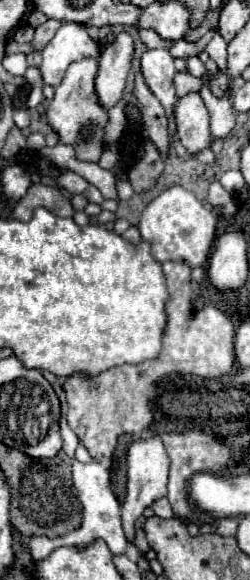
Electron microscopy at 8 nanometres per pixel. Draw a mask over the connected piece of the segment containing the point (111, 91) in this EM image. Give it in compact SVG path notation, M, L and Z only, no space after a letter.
M121 32L115 42L111 42L105 52L99 56L99 72L95 78L95 92L99 98L99 104L109 110L123 98L125 90L125 78L131 68L131 56L133 56L133 38L127 32Z

